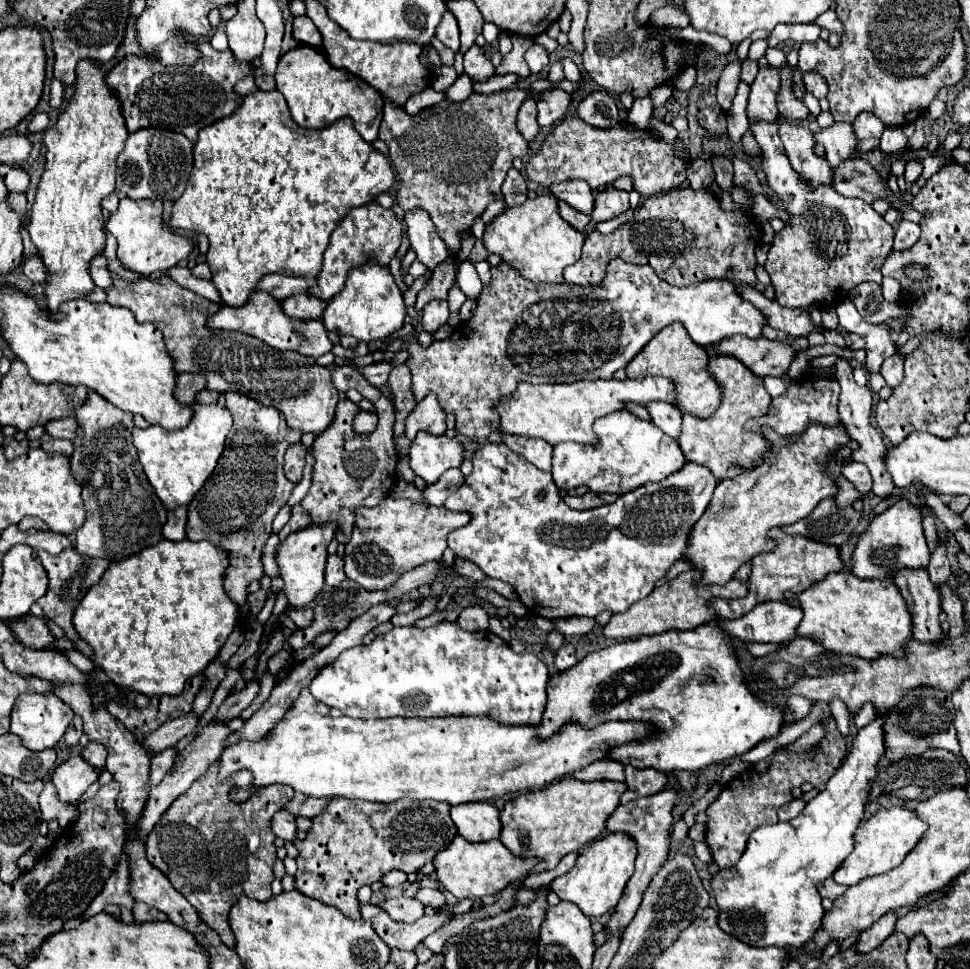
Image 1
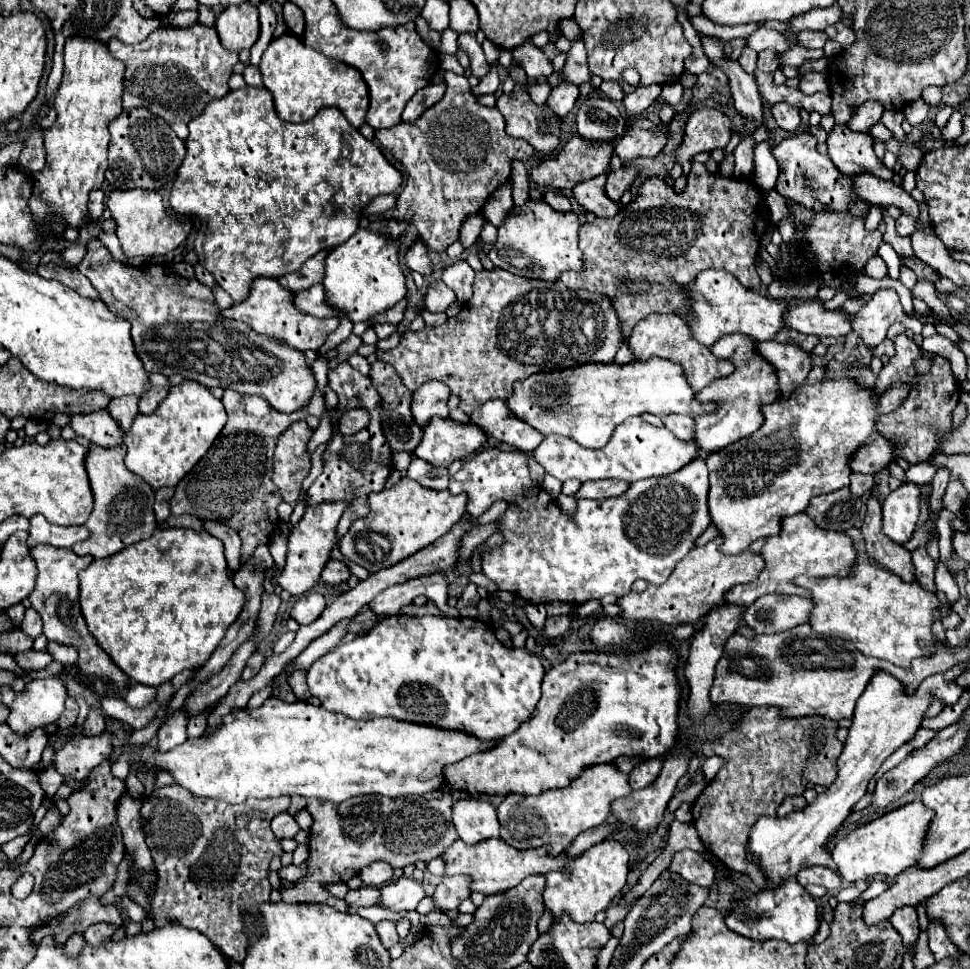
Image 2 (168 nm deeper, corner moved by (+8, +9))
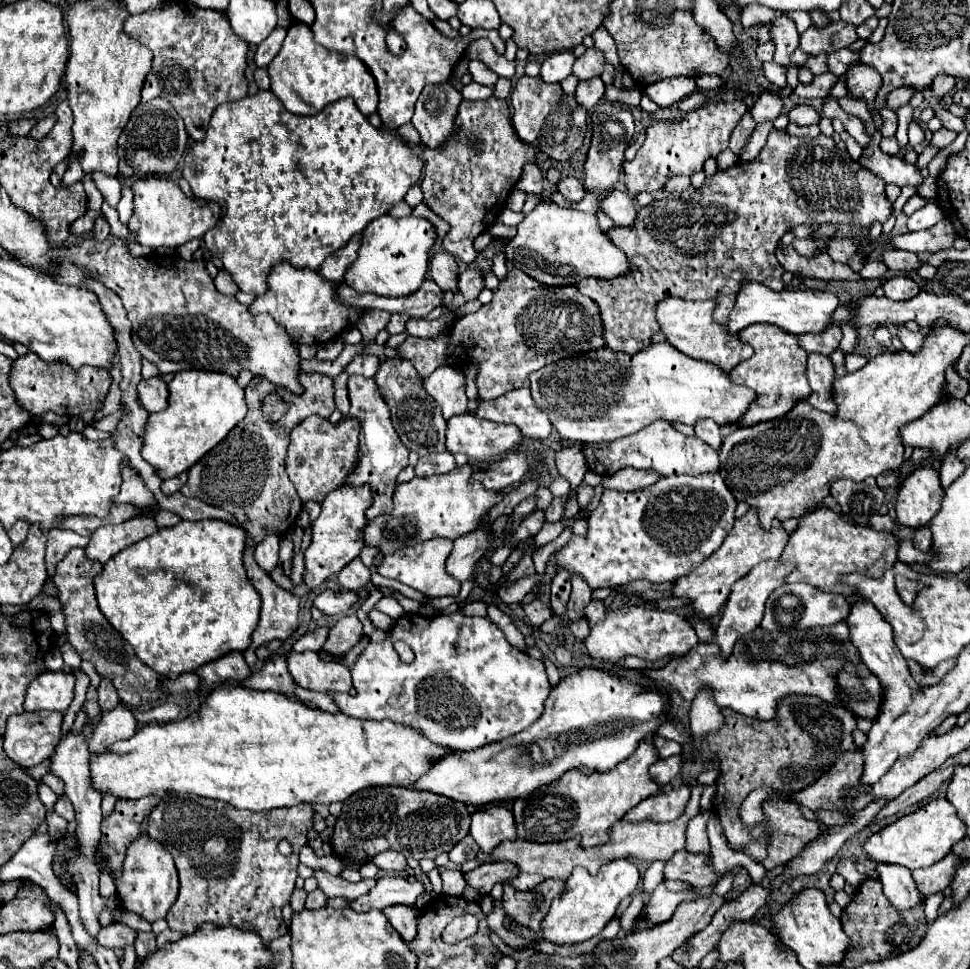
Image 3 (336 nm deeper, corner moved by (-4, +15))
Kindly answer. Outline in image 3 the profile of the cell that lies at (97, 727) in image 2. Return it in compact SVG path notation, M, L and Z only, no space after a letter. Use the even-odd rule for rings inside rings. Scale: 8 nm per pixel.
M101 677L101 683L99 683L99 705L103 711L109 711L113 707L119 705L119 695L115 693L115 687L111 685L111 681L107 681L107 677Z

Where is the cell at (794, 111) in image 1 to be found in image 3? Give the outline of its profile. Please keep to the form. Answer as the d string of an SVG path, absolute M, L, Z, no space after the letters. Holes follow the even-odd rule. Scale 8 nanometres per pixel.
M797 105L789 111L789 121L795 125L815 125L819 123L819 113L809 105Z

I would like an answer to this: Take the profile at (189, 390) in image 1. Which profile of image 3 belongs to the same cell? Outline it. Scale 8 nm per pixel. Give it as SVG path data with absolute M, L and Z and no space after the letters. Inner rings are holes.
M151 377L151 379L143 379L137 385L137 399L141 403L143 409L147 409L149 413L155 411L163 411L167 407L167 383L161 381L159 377Z

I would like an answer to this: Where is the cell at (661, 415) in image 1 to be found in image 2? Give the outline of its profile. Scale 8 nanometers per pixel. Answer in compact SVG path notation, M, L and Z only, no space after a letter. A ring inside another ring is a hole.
M665 415L663 417L663 425L681 441L691 441L693 439L693 419L685 417L685 415Z

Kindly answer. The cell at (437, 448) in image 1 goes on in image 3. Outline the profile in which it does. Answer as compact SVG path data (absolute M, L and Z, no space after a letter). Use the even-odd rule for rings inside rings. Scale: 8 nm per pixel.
M469 413L451 417L447 421L447 451L449 453L465 453L471 463L483 463L483 461L497 461L505 457L507 453L515 451L525 437L515 429L515 425L505 423L493 423L483 421L479 417L473 417Z

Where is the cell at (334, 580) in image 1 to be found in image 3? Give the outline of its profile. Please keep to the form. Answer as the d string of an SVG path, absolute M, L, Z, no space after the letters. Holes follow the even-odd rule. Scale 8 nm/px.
M355 557L349 565L345 565L339 575L337 575L337 581L343 589L349 589L349 591L359 591L363 589L369 581L371 581L371 573L369 569L363 565L363 561L359 557Z

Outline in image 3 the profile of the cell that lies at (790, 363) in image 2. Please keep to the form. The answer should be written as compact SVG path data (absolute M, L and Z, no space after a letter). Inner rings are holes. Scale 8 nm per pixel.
M811 353L807 361L807 379L811 383L813 395L807 399L807 403L813 409L821 409L823 413L835 415L835 401L833 401L833 383L835 383L835 371L829 357Z

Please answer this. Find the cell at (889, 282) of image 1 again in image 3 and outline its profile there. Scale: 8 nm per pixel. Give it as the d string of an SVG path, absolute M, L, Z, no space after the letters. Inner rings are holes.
M929 203L923 209L915 211L909 221L907 221L907 229L909 231L923 231L923 229L931 229L937 221L943 219L943 209L937 203Z

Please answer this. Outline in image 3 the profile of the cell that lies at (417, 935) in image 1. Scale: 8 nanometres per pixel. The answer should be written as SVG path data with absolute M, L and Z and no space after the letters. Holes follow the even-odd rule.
M493 861L493 863L483 863L481 867L465 873L465 879L473 889L477 889L481 895L485 895L493 889L495 883L509 881L515 877L515 873L517 873L517 869L509 861Z

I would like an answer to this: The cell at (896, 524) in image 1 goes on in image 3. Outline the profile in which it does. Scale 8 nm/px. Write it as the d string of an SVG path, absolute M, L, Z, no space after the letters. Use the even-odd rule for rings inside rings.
M933 467L917 469L909 473L899 487L895 503L897 521L913 529L923 527L941 509L941 499L943 487L939 483L939 471Z

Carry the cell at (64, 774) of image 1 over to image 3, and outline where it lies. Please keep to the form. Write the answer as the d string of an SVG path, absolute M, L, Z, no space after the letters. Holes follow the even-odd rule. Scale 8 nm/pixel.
M117 705L111 711L103 713L103 719L93 731L93 737L89 739L89 749L93 753L105 751L109 745L121 739L129 739L137 733L137 721L129 709L123 705Z

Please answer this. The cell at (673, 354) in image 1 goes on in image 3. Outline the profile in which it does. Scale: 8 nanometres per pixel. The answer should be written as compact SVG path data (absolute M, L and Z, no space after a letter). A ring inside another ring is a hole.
M671 297L671 299L663 299L657 305L657 321L661 325L661 331L667 335L667 341L675 349L679 349L681 353L693 359L709 361L721 367L725 373L729 373L737 363L741 363L743 359L749 359L753 355L753 349L751 345L737 341L739 339L737 335L727 333L727 329L713 319L713 311L715 311L715 301L711 299L687 301L687 299Z

